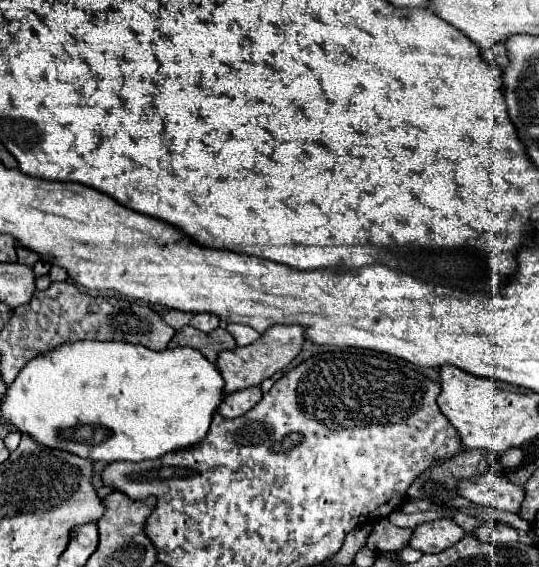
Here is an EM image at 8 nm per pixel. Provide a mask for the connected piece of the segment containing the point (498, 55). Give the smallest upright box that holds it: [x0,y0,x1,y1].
[481,43,507,67]

